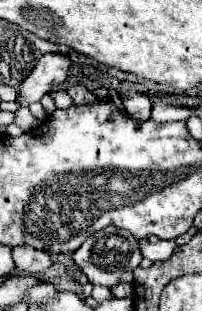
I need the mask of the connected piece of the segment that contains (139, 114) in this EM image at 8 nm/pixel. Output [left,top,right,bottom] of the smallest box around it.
[120,89,152,121]

